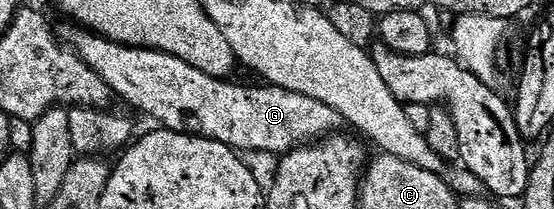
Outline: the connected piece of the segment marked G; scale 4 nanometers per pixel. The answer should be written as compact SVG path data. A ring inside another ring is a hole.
M64 23L68 25L59 26L58 36L65 45L69 45L74 52L76 52L82 59L82 63L86 63L86 67L90 67L90 71L98 71L98 75L102 75L102 79L109 87L111 87L113 94L117 98L120 97L124 101L129 101L134 108L140 113L145 113L148 117L153 117L163 128L173 129L175 133L185 132L191 127L197 137L209 137L218 143L228 145L231 149L239 151L241 154L249 155L248 153L276 153L275 155L283 155L289 153L290 150L303 147L317 139L323 139L329 135L335 134L337 131L343 130L346 123L338 115L338 111L334 111L334 107L326 107L326 103L318 103L318 99L310 99L310 95L298 95L298 91L286 91L277 85L270 85L267 83L256 83L260 85L235 85L232 79L212 78L190 63L184 62L182 59L163 53L160 49L137 49L135 45L119 45L118 42L110 40L108 37L101 37L100 34L92 32L90 29L85 29L75 23Z

